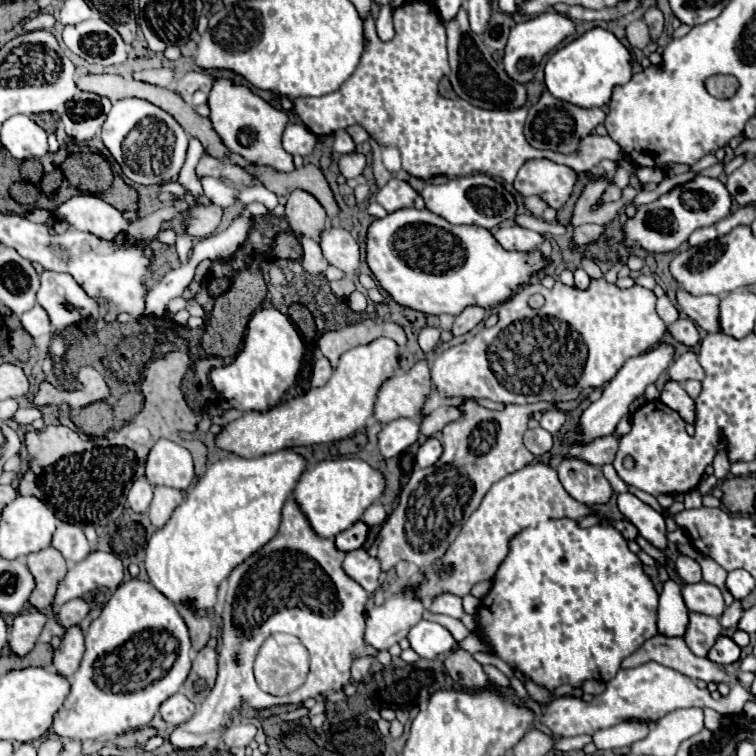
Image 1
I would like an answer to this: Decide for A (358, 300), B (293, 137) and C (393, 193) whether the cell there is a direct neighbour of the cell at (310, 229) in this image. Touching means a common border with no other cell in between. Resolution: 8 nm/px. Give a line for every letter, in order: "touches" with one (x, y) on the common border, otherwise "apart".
A: apart
B: apart
C: apart

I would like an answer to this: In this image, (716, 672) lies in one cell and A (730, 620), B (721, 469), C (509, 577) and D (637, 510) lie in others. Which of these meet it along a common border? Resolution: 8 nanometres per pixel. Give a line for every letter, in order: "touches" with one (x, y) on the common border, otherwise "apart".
A: apart
B: apart
C: touches (638, 647)
D: apart

